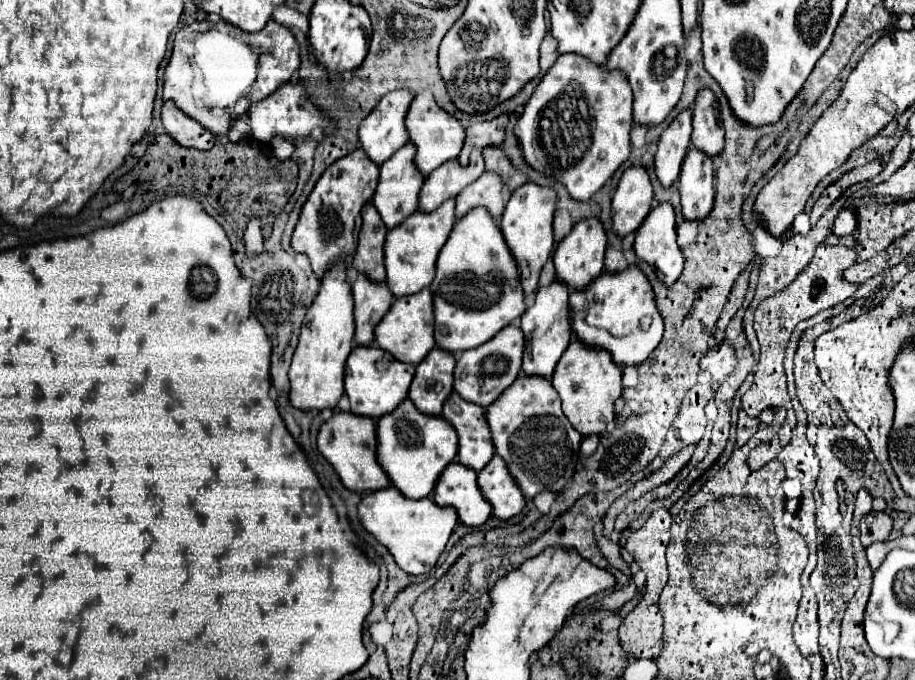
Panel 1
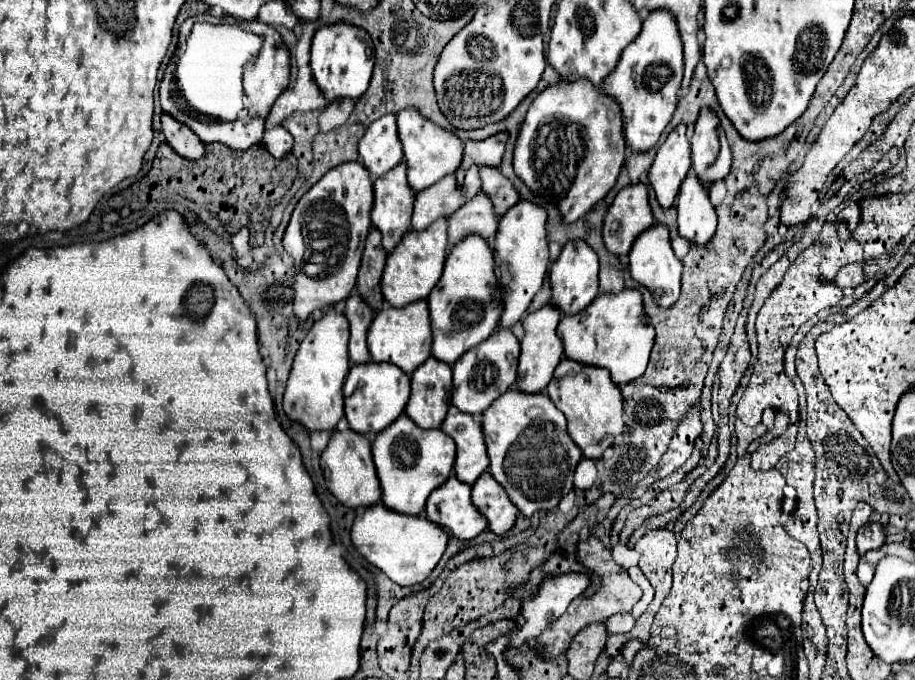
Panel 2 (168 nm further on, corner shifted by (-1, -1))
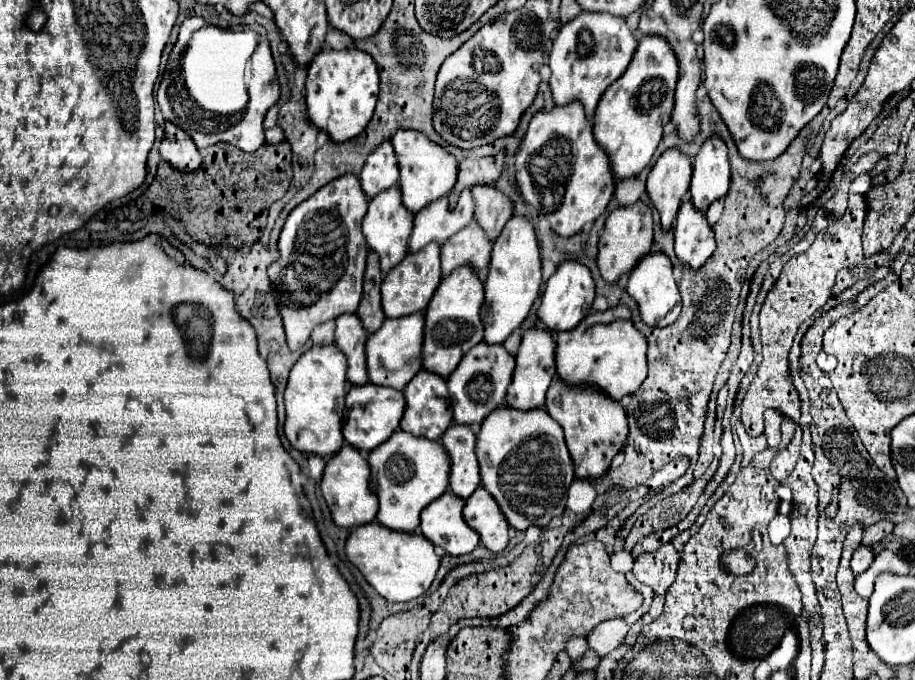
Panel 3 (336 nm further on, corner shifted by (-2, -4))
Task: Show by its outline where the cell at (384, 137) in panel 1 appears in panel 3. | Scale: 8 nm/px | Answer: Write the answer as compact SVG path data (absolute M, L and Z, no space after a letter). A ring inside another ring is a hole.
M384 140L374 148L374 152L368 154L366 164L360 174L362 188L368 198L376 196L380 190L386 190L394 184L398 184L398 166L396 166L396 154L392 150L392 142Z

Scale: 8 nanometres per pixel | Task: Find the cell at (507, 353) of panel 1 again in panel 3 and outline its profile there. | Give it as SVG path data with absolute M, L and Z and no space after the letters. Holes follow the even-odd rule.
M480 342L474 346L464 358L460 360L458 368L448 376L448 392L450 392L450 406L454 410L456 424L474 424L482 422L494 408L498 408L512 384L516 358L506 352L504 344L488 344Z

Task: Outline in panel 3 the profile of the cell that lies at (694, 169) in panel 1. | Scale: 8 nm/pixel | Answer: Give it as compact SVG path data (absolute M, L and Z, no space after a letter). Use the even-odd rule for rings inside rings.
M692 200L684 202L678 210L674 224L674 250L676 256L692 268L700 268L716 250L714 230L706 216L692 206Z

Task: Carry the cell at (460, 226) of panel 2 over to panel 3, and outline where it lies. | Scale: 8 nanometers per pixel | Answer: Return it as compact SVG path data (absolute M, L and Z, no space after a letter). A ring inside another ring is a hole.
M472 220L442 246L442 274L448 276L462 264L472 264L480 272L490 264L490 252L492 242L488 240L480 224Z

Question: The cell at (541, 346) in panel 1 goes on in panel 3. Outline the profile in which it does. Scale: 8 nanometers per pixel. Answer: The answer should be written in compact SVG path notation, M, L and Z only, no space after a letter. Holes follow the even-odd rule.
M528 328L524 332L520 350L516 354L516 374L512 378L512 384L506 394L506 404L514 406L518 410L532 410L540 408L546 398L546 390L556 374L556 362L554 362L554 350L556 350L556 340L554 334L544 330L544 328Z

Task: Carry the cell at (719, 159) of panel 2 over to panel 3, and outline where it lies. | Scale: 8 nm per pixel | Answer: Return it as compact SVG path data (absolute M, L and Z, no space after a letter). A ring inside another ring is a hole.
M712 134L694 158L690 194L698 210L706 210L714 200L726 196L730 186L728 148L718 134Z

